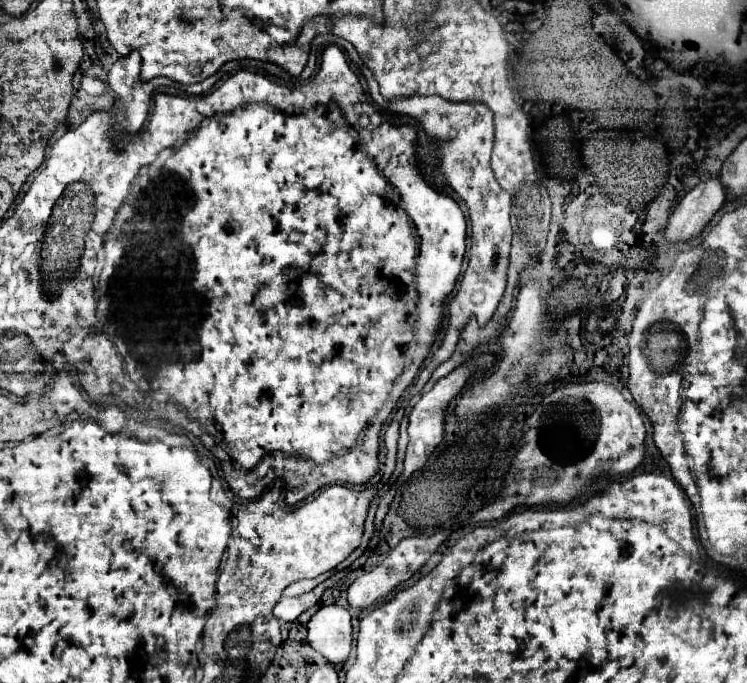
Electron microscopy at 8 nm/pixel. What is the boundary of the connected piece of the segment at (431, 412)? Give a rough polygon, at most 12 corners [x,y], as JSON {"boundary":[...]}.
{"boundary":[[480,354],[440,378],[408,422],[402,478],[420,470],[444,436],[444,416],[466,380],[494,364]]}

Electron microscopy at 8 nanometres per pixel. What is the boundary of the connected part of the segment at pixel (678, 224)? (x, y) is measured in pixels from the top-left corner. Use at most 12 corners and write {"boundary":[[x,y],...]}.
{"boundary":[[718,178],[692,188],[672,212],[666,244],[696,238],[722,208]]}

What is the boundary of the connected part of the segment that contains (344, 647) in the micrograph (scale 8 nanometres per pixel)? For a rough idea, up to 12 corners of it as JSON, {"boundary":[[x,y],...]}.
{"boundary":[[322,606],[308,622],[308,642],[332,664],[352,644],[350,612]]}

